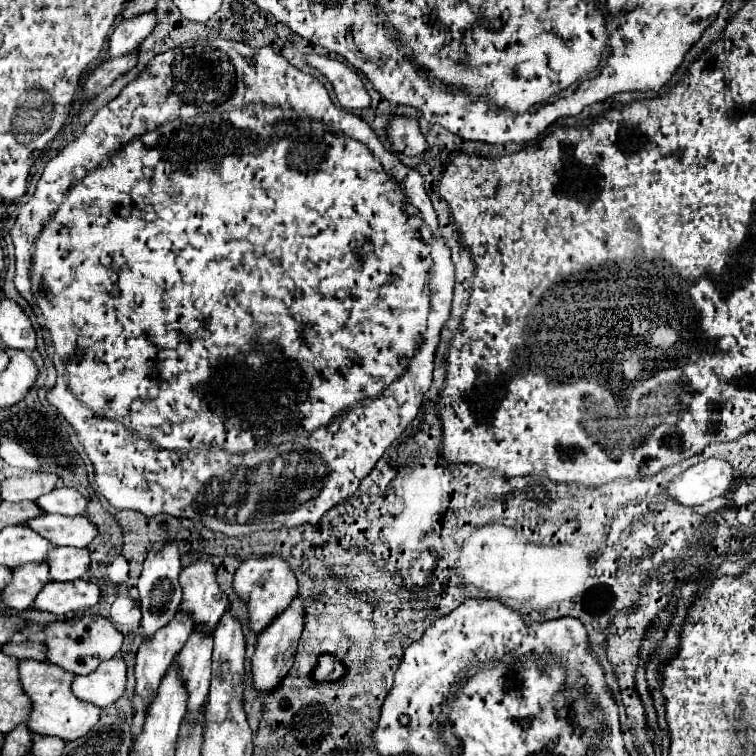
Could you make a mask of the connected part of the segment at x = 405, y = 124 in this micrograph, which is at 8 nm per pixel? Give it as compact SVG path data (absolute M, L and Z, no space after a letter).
M394 117L388 125L388 139L394 153L402 153L408 157L422 155L428 149L426 137L420 133L418 121L410 117Z

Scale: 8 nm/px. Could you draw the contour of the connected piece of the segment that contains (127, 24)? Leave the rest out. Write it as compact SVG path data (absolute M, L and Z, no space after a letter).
M154 11L120 21L120 25L114 29L114 33L108 41L108 51L106 51L104 61L134 53L140 47L140 43L150 35L154 25L156 25Z

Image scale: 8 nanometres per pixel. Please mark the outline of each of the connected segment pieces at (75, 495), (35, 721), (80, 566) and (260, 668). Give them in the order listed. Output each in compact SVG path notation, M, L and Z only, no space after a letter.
M56 487L52 493L38 497L36 505L40 505L44 513L60 513L70 517L82 515L86 511L86 499L82 497L82 493L68 487Z
M18 659L18 673L22 691L28 695L32 703L32 711L26 721L32 733L74 741L78 737L84 737L92 729L92 725L96 725L102 709L98 709L96 705L88 705L86 701L80 701L72 693L70 685L76 675L68 673L66 669L60 669L58 665L50 665L46 661L36 661L36 659Z
M52 547L46 563L50 567L50 581L74 581L88 575L90 555L88 549Z
M296 597L290 607L278 615L260 635L258 635L258 643L256 643L256 651L252 655L252 685L258 693L266 693L272 691L292 669L292 661L294 661L294 653L296 653L296 645L298 639L302 635L304 629L304 613L302 613L302 599Z

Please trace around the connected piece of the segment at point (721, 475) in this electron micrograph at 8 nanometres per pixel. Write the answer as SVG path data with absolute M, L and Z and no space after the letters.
M706 459L682 475L674 477L668 487L668 499L684 505L696 507L718 495L724 495L732 487L732 467L724 459Z

